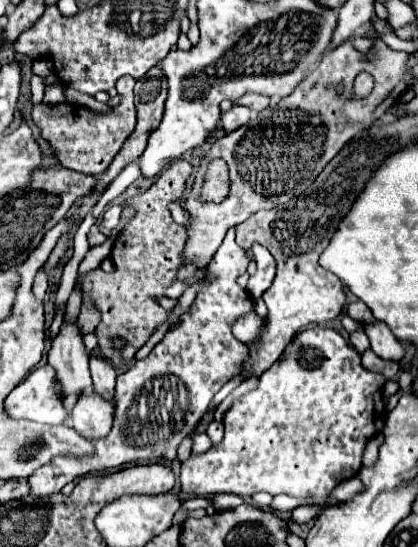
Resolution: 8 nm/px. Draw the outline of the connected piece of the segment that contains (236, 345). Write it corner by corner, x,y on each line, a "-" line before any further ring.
231,228
207,266
207,276
213,278
211,286
201,290
183,314
181,324
167,332
165,338
141,362
117,376
117,410
113,430
109,436
95,442
95,456
83,460
57,456
51,464
39,468
27,478
31,498
45,498
59,492
75,476
87,472
101,472
129,462
157,462
161,458
175,458
177,446
189,436
197,422
209,410
213,396
233,376
241,374
247,360
247,344
239,342
231,328
237,318
253,310
253,298
237,284
237,278
247,272
249,256
235,242
235,228

